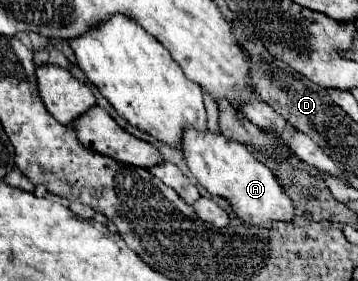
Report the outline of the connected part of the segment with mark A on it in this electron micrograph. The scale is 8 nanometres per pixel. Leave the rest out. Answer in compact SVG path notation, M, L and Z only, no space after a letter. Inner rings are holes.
M185 129L183 135L183 155L195 179L217 197L229 201L233 213L247 225L269 227L277 221L291 223L295 217L295 205L279 185L277 177L265 167L261 161L255 159L249 149L237 141L229 141L225 135L215 133L199 133L195 129Z

